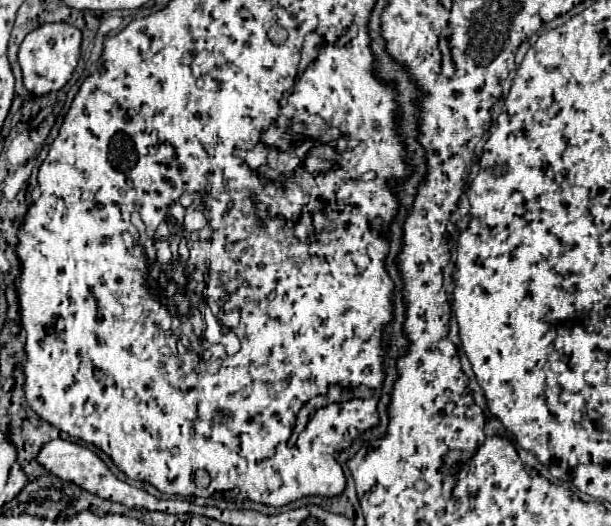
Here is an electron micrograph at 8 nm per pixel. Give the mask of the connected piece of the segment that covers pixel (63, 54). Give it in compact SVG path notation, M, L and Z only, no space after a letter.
M44 24L36 30L32 30L24 42L20 44L18 62L24 76L24 86L34 96L44 96L46 92L60 90L74 74L74 68L78 64L78 52L80 52L82 34L70 24Z

